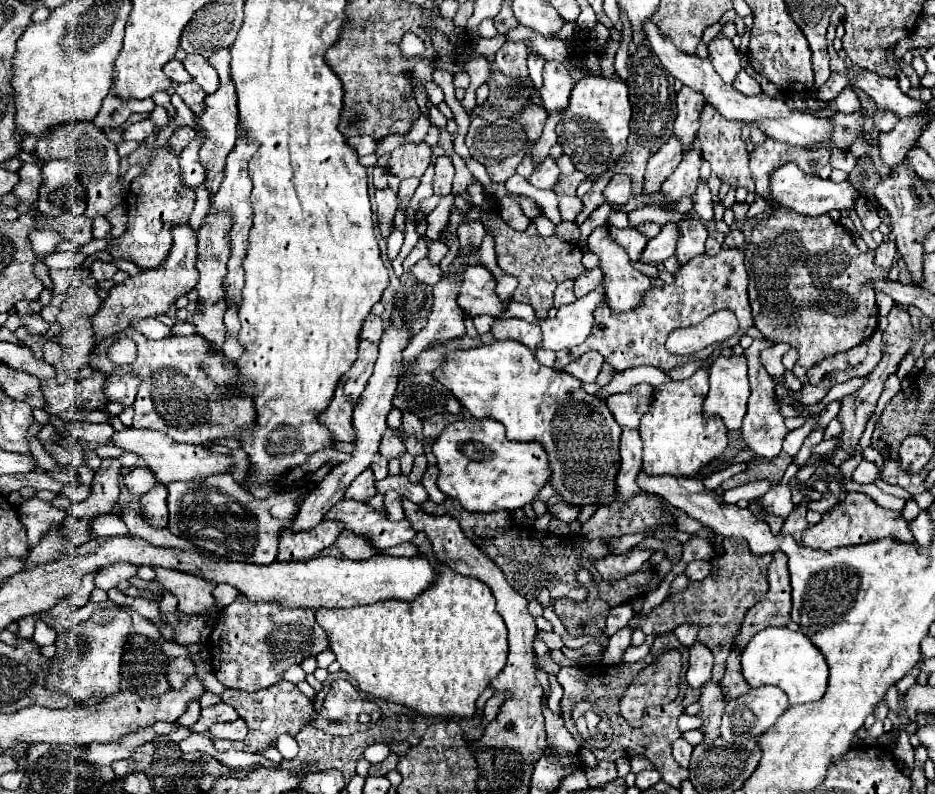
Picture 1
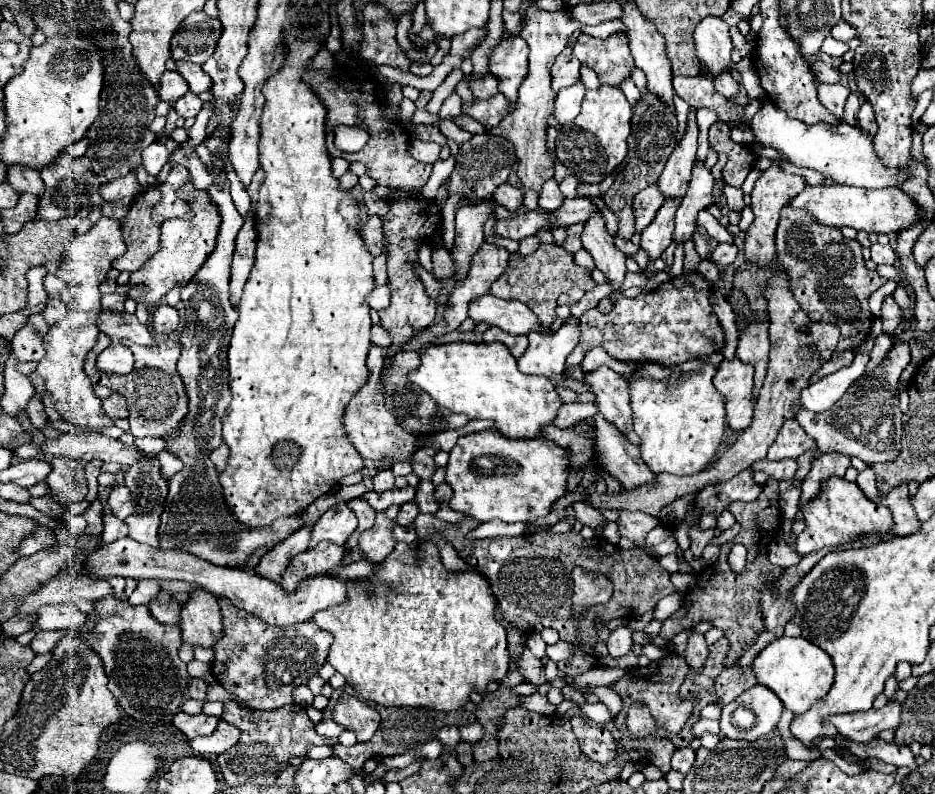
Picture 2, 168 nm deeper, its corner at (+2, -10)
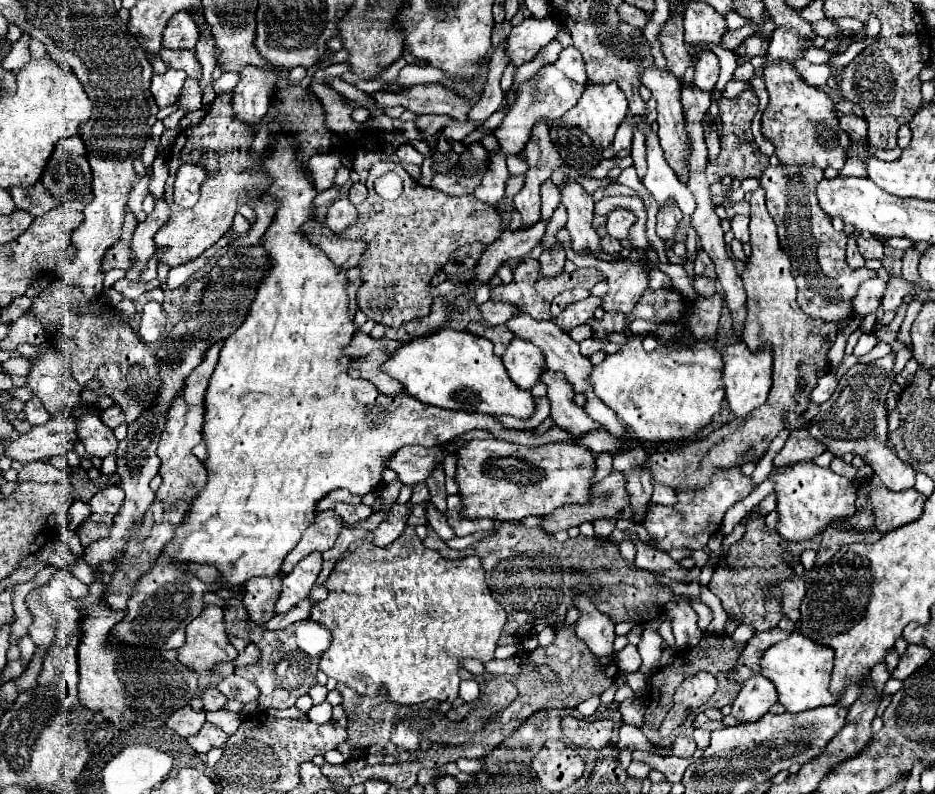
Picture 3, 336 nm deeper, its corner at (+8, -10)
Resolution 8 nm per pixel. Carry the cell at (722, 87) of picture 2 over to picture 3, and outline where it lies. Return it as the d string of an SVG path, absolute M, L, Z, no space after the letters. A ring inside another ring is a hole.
M704 51L694 67L696 67L694 85L702 91L712 91L716 81L718 81L718 73L720 73L718 57L712 51Z

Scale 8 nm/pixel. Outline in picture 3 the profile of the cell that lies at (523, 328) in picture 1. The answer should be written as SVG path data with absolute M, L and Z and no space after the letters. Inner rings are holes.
M472 323L472 325L468 325L468 331L470 331L472 335L490 339L490 341L494 343L494 353L496 353L498 357L504 355L506 347L508 347L508 345L512 343L512 339L514 339L514 333L512 333L506 325L496 325L496 327L492 327L492 325L484 325L484 323Z

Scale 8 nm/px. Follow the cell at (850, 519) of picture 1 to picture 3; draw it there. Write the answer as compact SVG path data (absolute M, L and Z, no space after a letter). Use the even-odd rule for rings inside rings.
M796 463L786 473L770 475L770 479L776 483L774 491L778 495L780 523L776 529L786 541L800 543L812 539L816 533L824 531L830 523L838 519L848 519L858 511L856 509L858 487L854 485L854 481L840 477L830 469L818 467L814 463Z

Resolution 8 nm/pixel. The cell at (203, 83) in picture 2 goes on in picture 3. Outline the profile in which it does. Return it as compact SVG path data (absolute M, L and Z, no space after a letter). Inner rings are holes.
M162 47L160 57L170 69L182 69L188 73L190 79L196 79L196 81L202 79L202 69L200 69L200 63L196 61L194 49L192 51L170 51Z

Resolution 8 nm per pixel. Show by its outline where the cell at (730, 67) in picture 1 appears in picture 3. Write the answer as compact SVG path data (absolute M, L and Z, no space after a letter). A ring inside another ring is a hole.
M688 1L684 11L684 41L688 45L714 43L718 45L726 31L726 21L714 7L700 1Z

